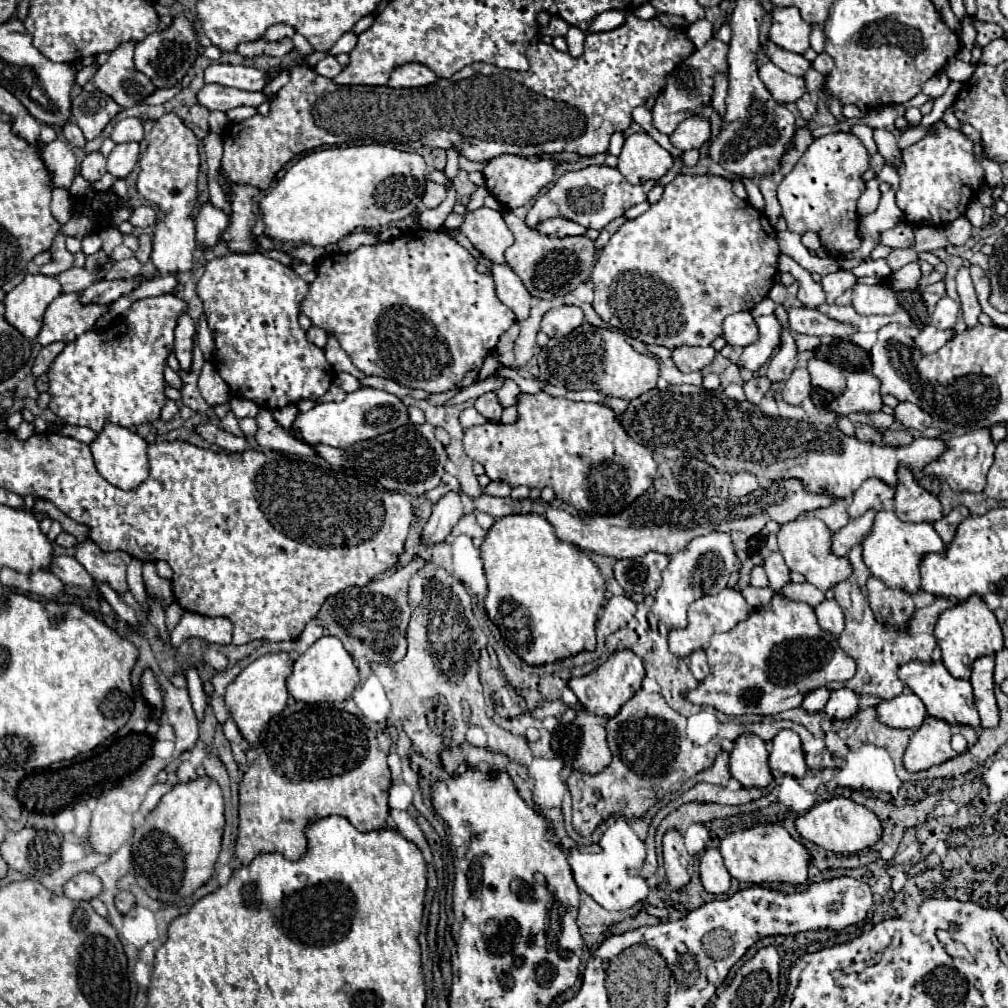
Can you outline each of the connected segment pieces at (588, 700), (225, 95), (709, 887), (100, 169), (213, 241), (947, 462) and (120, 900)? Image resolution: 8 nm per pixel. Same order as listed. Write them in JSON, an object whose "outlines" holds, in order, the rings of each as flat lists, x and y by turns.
{"outlines":[[[622,650,622,652,614,652,600,668,596,668,592,674,582,676,582,678,572,678,570,680,570,690,578,696,578,700,584,704,584,708,596,716,602,718,612,718,614,714,618,714,618,710,642,688,642,678,644,678,644,666,642,660,630,652,630,650]],[[204,84,198,92,198,102,208,110,228,112,236,106,260,106,262,102,270,102,270,94,264,92,246,92,238,88,228,88,220,84]],[[708,848,700,860,700,878,706,892,722,896,730,890,730,874,722,862,722,854,716,848]],[[92,152,82,160,80,174,92,184,106,174,106,158,100,152]],[[202,204,196,218,196,242,204,248,214,248,228,226,228,216,212,204]],[[972,430,970,434,964,434,964,436,958,436,958,438,950,438,946,440,946,452,930,462,926,466,926,474,932,474,932,476,938,476,940,480,946,480,948,486,952,490,958,490,958,492,982,492,984,486,986,486,986,474,994,462,994,440,990,438,990,430]],[[120,892,120,894,116,896,116,908,118,908,122,914,126,914,132,906,134,906,134,896,132,896,130,892]]]}

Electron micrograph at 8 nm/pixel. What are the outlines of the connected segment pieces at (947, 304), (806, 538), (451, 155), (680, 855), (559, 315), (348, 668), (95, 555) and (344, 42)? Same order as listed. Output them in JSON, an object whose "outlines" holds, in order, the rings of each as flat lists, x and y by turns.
{"outlines":[[[944,296,936,304,936,310,932,312,932,324,940,330,952,330,956,326,958,316,960,316,960,304,954,302,952,298]],[[804,518,804,520,794,520,784,524,782,530,778,532,778,546,788,568,804,574,806,582,814,584,822,592,834,588,838,582,844,582,852,574,852,566,848,558,836,556,832,552,832,532,818,518]],[[448,148,448,164,444,168,444,176,446,176,446,190,452,188,452,178,458,174,458,158,460,154,454,148]],[[670,830,664,834,664,870,666,880,674,892,682,890,690,882,690,866,694,858,686,852,680,832]],[[560,306,550,310,540,324,540,330,548,334,548,338,554,336,566,336,574,328,578,328,584,322,584,314,578,306]],[[324,636,316,640,304,654,294,662,294,670,286,680,288,692,298,702,316,704,316,702,342,702,352,696,352,690,358,684,358,670,352,656,346,652,344,644,334,636]],[[92,540,82,542,76,548,74,556,96,582,106,582,118,596,128,590,126,584,126,566,132,560,126,552,102,552]],[[346,32,346,34,342,34,342,38,328,50,328,54,338,56,338,54,342,54,342,52,352,52,354,46,356,46,356,42,358,42,358,36,356,36,354,32]]]}

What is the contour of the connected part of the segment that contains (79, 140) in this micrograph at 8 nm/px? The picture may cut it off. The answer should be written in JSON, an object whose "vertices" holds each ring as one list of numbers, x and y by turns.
{"vertices":[[68,122,68,124,64,126,64,136,66,136,66,140,68,140,72,146,76,146,76,148,84,148,84,144,86,144,86,138,84,138,82,130,80,130,78,126,74,126,72,122]]}

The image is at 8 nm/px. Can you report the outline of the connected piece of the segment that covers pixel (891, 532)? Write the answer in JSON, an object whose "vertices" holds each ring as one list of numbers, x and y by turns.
{"vertices":[[880,510,874,520,872,534,862,542,864,564,872,576,882,580,890,588,902,588,908,594,920,592,920,562,926,554,944,554,946,546,936,534,932,524,904,524,892,510]]}

